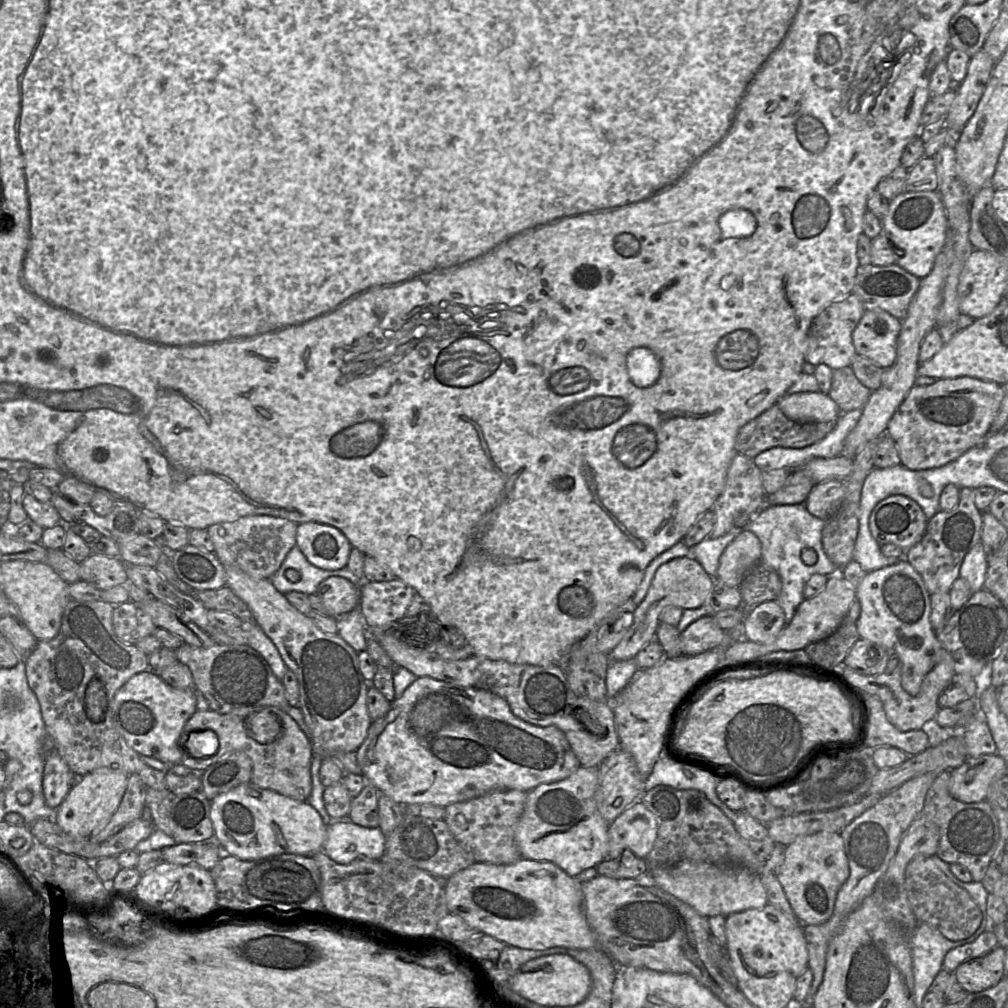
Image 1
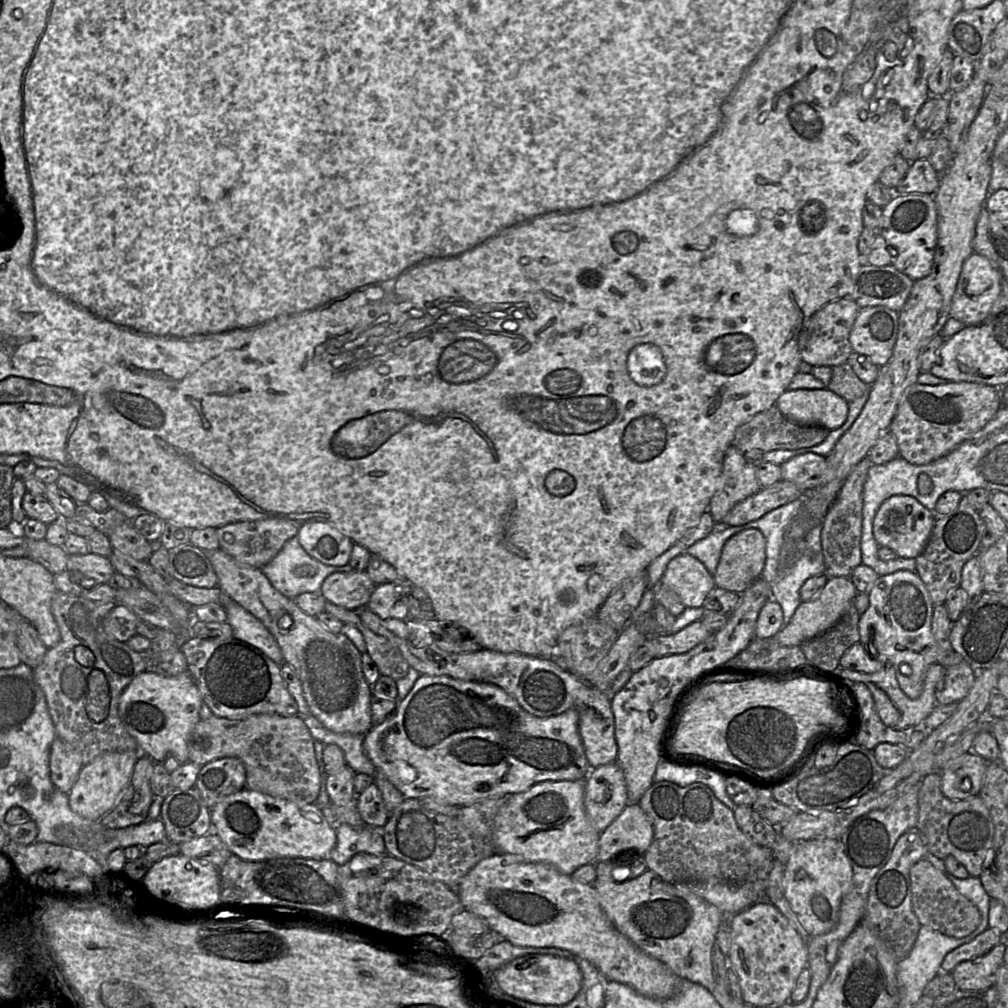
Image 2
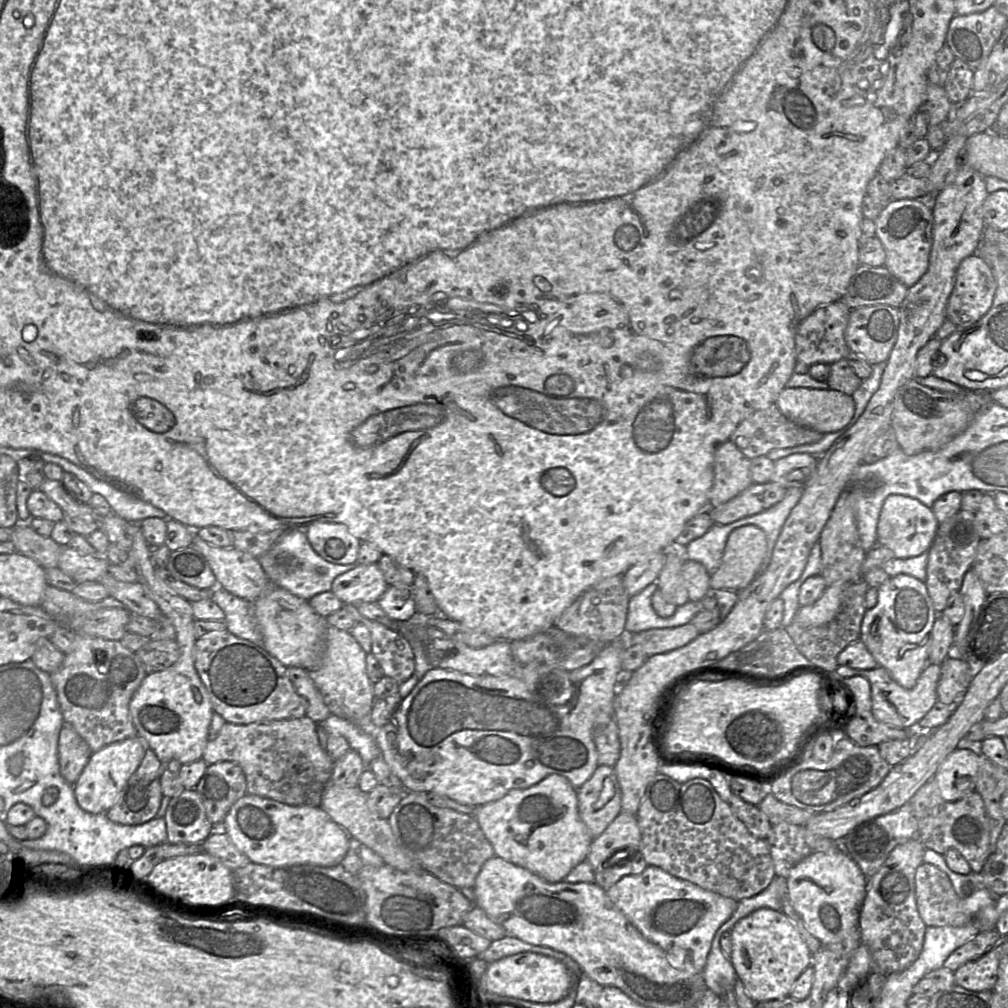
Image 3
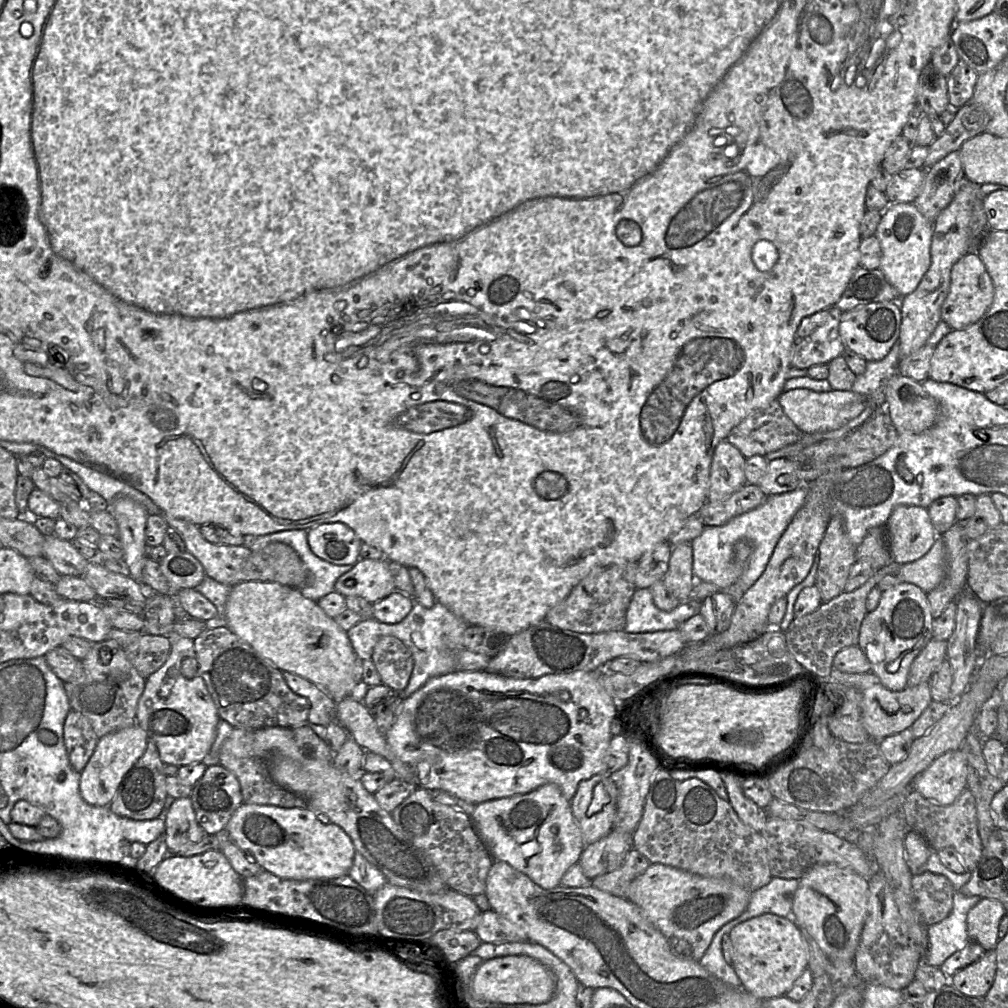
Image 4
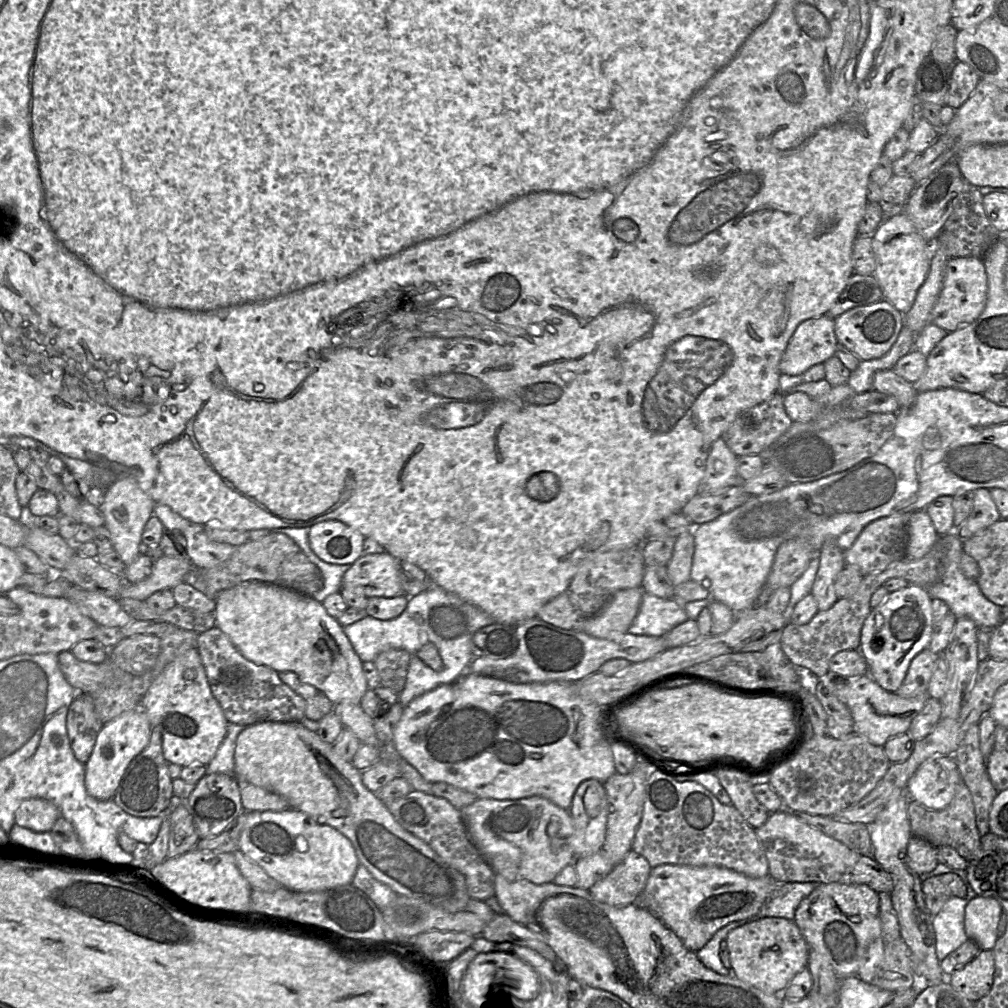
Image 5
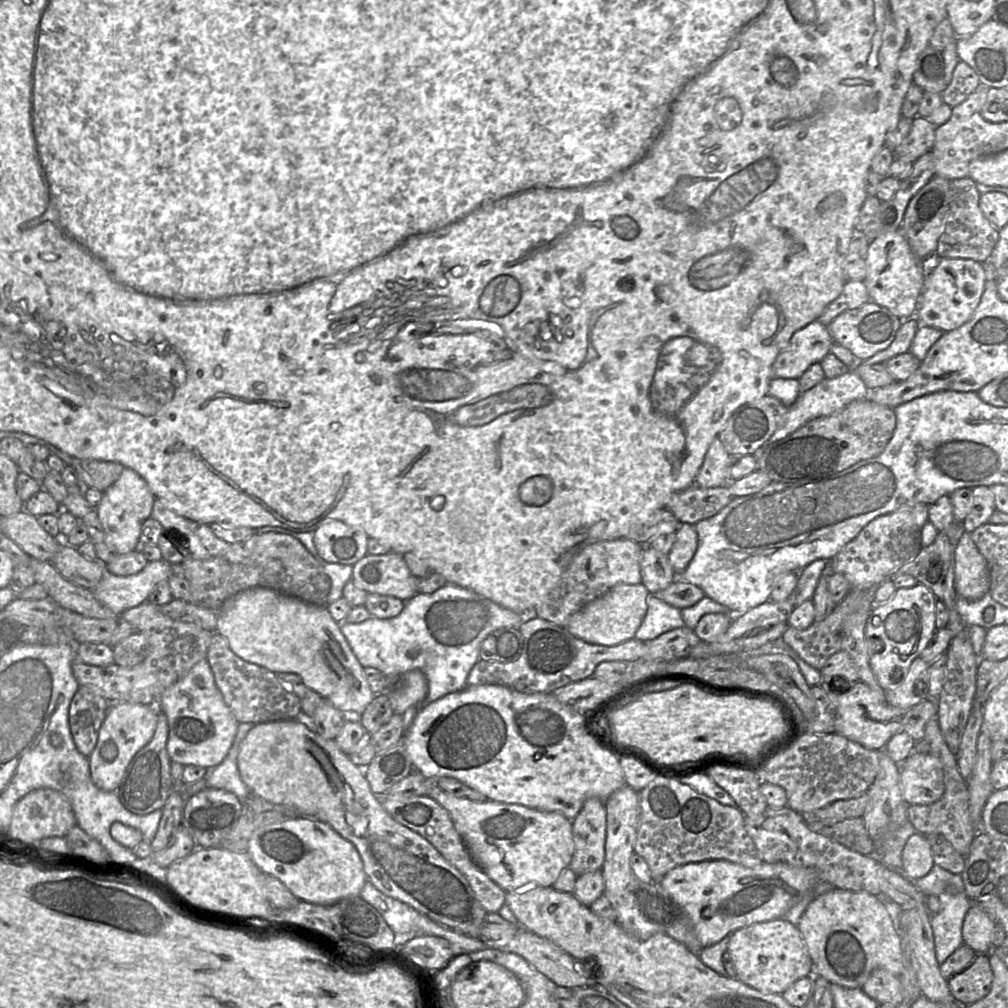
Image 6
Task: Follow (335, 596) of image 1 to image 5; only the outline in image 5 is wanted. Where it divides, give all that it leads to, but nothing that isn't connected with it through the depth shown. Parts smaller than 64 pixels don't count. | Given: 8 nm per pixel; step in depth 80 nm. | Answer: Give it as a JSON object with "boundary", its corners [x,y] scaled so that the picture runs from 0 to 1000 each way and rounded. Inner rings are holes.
{"boundary":[[[385,548],[359,551],[340,570],[339,582],[344,582],[352,587],[357,587],[364,593],[402,590],[396,573],[398,565],[397,557]]]}

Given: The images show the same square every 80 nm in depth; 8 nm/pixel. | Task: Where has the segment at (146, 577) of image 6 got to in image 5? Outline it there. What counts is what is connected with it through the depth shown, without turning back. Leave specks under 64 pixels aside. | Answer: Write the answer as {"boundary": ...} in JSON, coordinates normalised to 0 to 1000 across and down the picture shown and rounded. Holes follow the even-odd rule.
{"boundary":[[[162,551],[152,559],[151,567],[146,573],[135,578],[123,578],[114,594],[145,595],[156,586],[172,584],[184,577],[184,571],[192,563],[187,553],[172,554]]]}

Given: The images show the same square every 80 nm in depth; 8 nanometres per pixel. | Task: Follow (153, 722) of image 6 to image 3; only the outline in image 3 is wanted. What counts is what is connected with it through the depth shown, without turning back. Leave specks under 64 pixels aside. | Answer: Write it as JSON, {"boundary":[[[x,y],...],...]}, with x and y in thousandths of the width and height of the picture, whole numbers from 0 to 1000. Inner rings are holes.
{"boundary":[[[138,731],[114,736],[93,746],[73,779],[77,799],[91,808],[104,807],[112,801],[130,769],[139,759],[145,746],[145,738]]]}

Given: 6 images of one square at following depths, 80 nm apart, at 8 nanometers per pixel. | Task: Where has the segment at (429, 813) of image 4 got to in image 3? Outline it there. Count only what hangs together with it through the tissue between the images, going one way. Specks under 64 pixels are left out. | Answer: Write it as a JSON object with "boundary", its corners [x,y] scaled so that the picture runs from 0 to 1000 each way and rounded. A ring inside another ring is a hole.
{"boundary":[[[407,786],[396,796],[385,812],[390,828],[396,839],[406,850],[415,854],[421,863],[458,885],[465,885],[479,857],[491,848],[490,843],[469,809],[433,801],[425,795],[424,788]]]}

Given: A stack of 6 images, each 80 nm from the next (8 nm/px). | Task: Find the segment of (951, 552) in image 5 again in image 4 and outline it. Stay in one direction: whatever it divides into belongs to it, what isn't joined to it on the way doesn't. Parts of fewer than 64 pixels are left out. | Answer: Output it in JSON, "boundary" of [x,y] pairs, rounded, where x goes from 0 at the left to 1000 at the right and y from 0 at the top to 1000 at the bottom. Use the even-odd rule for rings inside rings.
{"boundary":[[[933,531],[915,554],[894,561],[889,572],[896,577],[911,581],[921,589],[935,578],[938,570],[938,542]]]}

